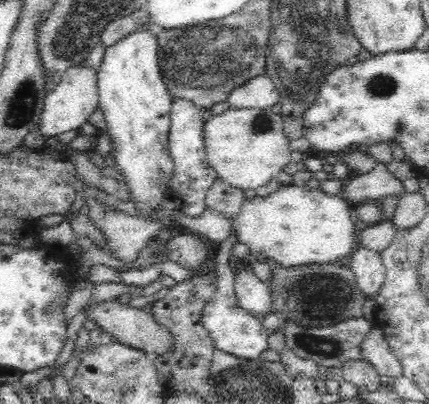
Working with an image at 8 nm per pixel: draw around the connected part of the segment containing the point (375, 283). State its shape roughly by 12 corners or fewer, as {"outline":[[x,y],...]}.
{"outline":[[359,246],[348,258],[362,297],[375,299],[386,279],[379,252]]}

